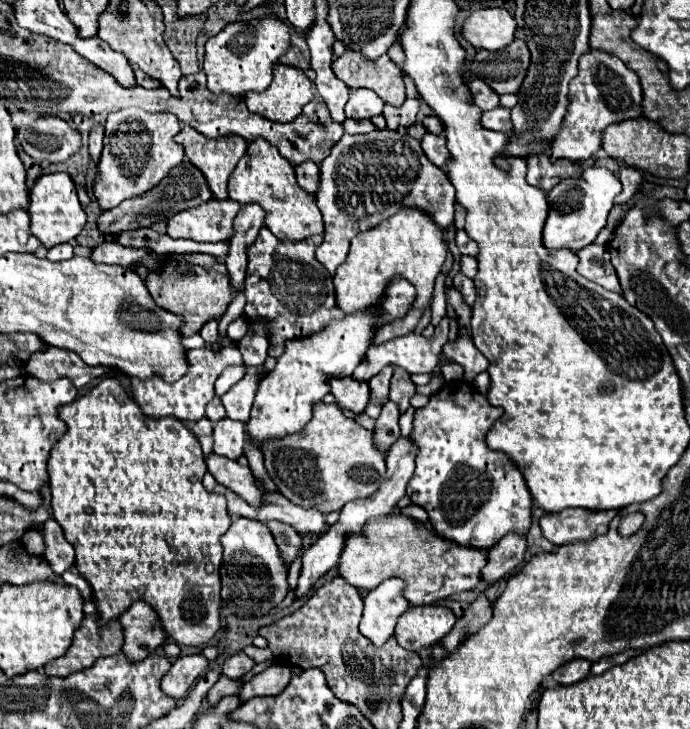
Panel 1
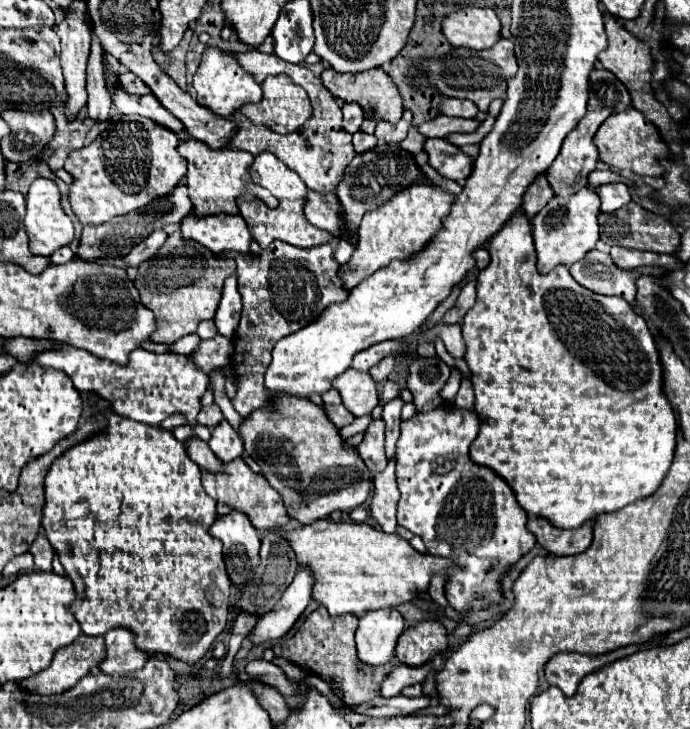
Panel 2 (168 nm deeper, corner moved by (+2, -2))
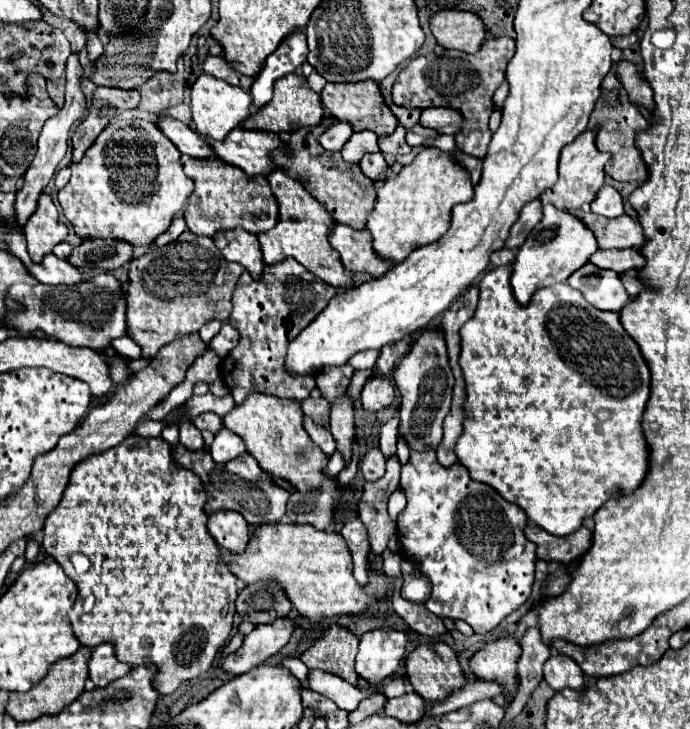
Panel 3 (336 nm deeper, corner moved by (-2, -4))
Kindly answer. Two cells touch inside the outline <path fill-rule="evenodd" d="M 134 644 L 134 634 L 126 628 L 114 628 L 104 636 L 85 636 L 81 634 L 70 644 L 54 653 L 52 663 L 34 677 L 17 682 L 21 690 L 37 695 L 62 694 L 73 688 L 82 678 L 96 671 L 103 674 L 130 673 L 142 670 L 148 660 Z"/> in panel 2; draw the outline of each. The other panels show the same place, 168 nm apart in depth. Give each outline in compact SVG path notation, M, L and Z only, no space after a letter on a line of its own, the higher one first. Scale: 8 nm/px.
M114 628L103 636L106 657L99 662L97 671L103 674L130 673L142 670L149 655L134 644L134 634L126 628Z
M81 634L70 644L54 653L52 663L46 669L38 672L34 677L17 682L21 690L37 695L62 694L73 688L82 678L95 673L99 662L106 657L105 641L103 636L85 636Z

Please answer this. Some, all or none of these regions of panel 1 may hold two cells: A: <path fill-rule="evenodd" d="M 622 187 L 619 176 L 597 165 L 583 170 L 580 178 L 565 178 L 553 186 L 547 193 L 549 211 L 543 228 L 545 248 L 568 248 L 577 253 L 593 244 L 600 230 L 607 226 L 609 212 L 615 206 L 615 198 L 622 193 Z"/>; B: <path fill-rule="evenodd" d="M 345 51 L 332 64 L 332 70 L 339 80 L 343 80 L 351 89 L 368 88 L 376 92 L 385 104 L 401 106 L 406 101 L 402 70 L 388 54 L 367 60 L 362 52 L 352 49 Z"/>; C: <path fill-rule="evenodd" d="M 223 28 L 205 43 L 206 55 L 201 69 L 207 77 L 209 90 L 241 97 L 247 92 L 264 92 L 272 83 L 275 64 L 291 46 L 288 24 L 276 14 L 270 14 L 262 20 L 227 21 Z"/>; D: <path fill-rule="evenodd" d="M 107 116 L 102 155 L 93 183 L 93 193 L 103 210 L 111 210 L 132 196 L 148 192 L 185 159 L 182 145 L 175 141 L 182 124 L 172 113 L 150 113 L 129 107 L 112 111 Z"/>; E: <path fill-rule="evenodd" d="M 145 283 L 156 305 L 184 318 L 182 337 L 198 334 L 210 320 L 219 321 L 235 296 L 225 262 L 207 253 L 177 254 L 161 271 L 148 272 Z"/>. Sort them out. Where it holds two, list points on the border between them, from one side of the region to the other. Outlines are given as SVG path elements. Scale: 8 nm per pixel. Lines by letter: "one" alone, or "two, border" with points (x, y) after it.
A: one
B: one
C: one
D: one
E: one

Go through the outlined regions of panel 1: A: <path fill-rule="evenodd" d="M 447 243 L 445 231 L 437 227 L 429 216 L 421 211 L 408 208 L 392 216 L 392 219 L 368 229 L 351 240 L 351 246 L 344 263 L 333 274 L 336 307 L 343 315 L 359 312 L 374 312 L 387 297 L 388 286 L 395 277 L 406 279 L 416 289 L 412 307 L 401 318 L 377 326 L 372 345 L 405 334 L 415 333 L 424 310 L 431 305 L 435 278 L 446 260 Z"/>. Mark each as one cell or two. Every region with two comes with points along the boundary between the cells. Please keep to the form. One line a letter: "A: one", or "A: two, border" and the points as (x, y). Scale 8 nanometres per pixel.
A: one

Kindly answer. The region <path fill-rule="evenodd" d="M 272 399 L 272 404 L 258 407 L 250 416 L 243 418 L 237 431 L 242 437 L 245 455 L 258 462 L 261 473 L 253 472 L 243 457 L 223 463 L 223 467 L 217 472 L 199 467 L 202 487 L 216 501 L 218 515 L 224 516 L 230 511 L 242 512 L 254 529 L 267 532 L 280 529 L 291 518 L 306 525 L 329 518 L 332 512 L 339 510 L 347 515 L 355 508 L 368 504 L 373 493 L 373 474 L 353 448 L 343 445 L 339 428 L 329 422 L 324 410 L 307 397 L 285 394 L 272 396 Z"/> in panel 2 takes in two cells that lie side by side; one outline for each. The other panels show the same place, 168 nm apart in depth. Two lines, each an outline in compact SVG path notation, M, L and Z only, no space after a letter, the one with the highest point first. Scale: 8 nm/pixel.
M291 394L285 395L275 395L272 396L273 403L258 407L256 410L252 411L250 416L243 418L242 424L238 429L238 435L242 437L244 451L246 456L252 457L261 468L261 473L266 478L266 481L273 486L280 496L282 496L283 505L287 510L289 518L297 520L300 524L306 525L307 523L312 523L324 518L329 518L332 512L340 511L347 515L350 511L358 508L361 505L368 504L368 500L373 493L373 474L367 469L366 464L362 460L362 457L356 453L353 448L347 448L343 445L343 439L339 435L339 428L336 428L332 422L326 416L324 410L321 407L313 404L307 397L299 397Z
M238 457L233 462L223 463L220 471L210 472L199 467L201 484L208 496L216 501L216 510L219 516L224 516L230 511L242 512L248 517L250 525L258 532L267 532L285 526L290 518L283 505L282 496L266 481L262 473L257 474L244 462L243 457Z

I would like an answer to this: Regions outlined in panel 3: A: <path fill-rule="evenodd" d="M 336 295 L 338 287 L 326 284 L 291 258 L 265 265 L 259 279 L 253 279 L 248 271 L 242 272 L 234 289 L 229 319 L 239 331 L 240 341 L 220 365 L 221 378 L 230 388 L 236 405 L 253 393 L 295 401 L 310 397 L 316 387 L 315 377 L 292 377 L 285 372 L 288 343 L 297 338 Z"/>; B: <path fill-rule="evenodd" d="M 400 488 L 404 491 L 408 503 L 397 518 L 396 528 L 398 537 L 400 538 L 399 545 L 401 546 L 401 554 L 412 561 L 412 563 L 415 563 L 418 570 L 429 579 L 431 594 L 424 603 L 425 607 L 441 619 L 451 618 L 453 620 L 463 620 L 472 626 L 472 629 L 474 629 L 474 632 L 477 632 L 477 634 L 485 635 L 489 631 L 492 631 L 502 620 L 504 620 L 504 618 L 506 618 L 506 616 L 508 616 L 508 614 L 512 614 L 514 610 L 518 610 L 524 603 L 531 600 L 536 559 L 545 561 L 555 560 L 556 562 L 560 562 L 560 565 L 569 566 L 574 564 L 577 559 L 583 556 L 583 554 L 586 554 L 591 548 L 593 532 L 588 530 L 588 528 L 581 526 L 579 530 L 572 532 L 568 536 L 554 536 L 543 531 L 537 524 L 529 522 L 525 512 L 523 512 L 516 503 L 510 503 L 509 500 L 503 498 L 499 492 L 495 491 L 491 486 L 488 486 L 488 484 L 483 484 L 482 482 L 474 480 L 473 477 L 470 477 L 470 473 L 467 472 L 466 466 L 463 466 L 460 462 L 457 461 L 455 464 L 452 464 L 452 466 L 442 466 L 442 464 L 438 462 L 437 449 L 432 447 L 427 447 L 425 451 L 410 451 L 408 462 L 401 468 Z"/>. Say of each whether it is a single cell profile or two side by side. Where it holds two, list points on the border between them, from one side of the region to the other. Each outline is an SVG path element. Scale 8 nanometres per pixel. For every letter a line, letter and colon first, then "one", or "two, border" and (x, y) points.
A: one
B: two, border (528, 521), (523, 527), (523, 533), (536, 546), (535, 555), (537, 558)

